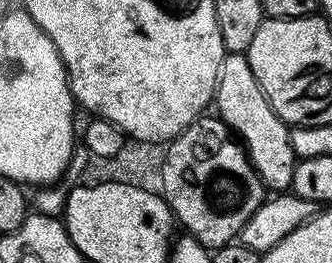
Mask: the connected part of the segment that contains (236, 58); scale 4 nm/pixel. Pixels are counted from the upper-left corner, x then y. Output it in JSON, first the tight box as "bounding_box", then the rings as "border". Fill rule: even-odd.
{"bounding_box":[215,52,298,191],"border":[[[225,52],[216,84],[215,101],[218,103],[219,118],[248,150],[256,174],[272,191],[288,191],[292,188],[292,176],[298,160],[290,143],[290,127],[270,107],[254,71],[250,71],[247,56],[242,53]]]}

